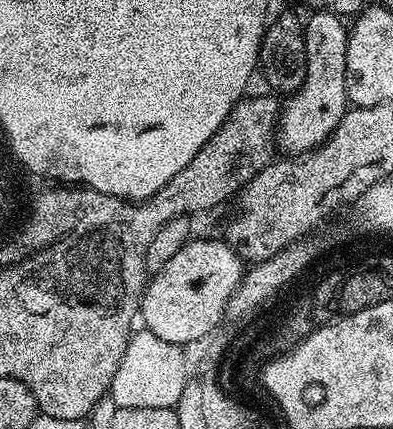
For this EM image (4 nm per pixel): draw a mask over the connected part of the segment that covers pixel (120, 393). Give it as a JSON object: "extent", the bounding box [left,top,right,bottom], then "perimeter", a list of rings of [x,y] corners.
{"extent":[109,328,187,409],"perimeter":[[[143,328],[132,333],[125,354],[122,355],[121,363],[113,376],[113,382],[110,384],[109,398],[113,400],[114,407],[118,409],[172,409],[176,407],[187,378],[182,352],[180,345],[164,342],[147,329]]]}

